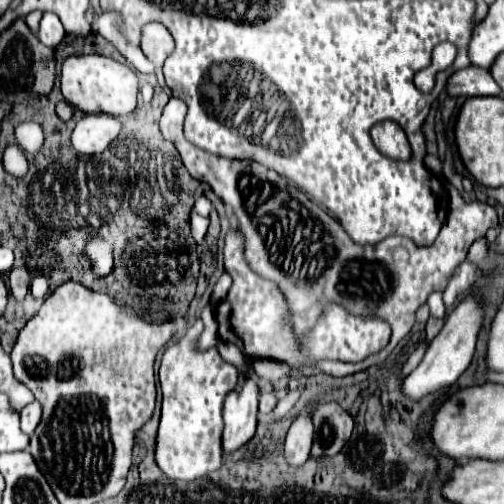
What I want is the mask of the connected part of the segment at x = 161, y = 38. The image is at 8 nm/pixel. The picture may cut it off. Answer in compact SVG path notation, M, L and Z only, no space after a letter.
M150 22L142 28L142 52L160 68L174 50L174 38L164 24Z

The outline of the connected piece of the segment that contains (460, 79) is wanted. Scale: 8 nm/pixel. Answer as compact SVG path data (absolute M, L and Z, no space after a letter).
M468 66L450 76L448 82L450 96L498 96L500 86L492 78L492 72L478 66Z

